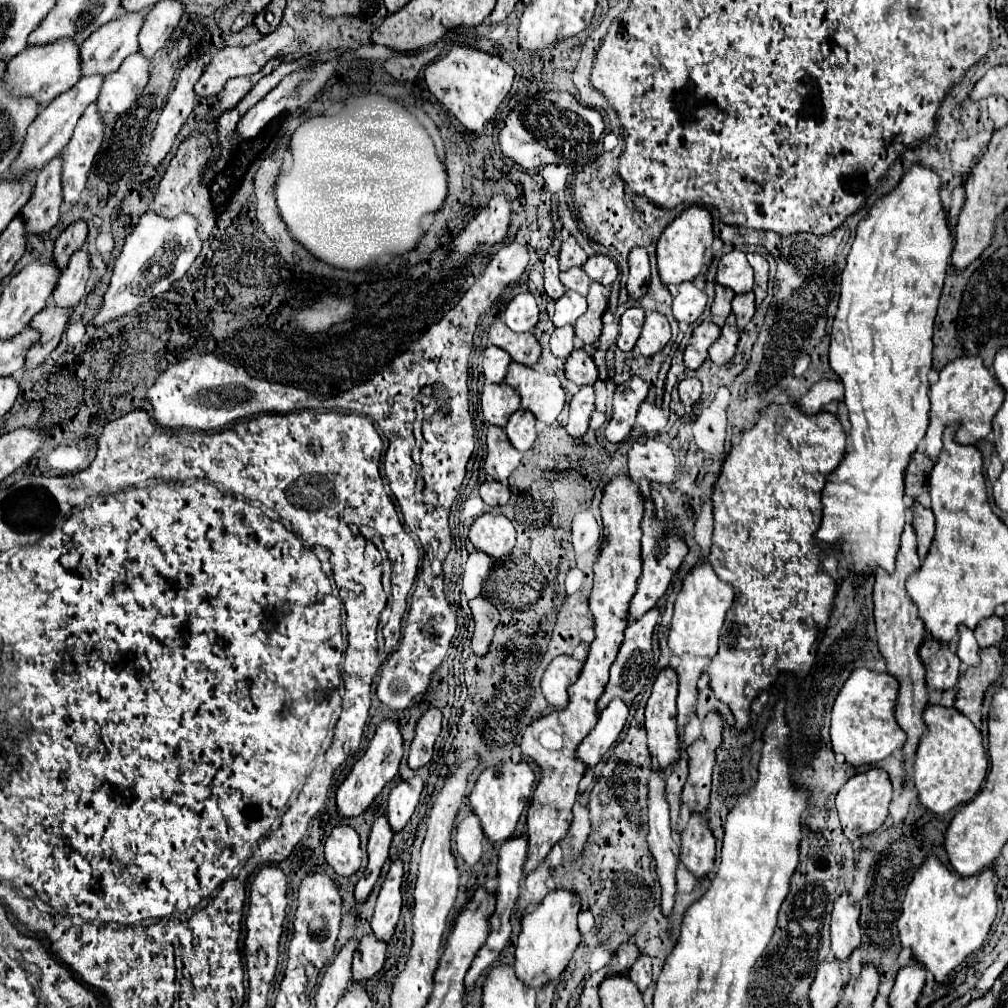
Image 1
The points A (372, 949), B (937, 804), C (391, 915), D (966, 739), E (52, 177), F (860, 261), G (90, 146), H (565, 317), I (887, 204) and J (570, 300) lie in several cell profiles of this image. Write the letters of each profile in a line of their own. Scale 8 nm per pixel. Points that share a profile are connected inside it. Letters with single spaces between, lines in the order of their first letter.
A
B D
C
E
F I
G
H J

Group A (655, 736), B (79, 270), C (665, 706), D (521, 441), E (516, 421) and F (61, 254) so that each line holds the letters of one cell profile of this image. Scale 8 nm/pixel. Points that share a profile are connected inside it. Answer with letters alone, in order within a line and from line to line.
A C
B
D E
F

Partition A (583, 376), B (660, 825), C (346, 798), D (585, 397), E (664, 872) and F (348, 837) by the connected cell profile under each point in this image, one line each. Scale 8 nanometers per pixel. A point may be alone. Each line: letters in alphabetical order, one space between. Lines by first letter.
A
B E
C
D
F

